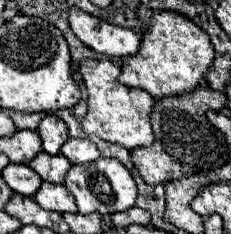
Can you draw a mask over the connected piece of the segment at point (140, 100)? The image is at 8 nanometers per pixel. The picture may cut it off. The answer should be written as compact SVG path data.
M84 60L80 64L80 74L84 86L88 90L88 112L82 120L82 130L86 134L96 134L102 140L122 144L128 150L138 146L150 146L154 142L154 134L150 128L150 112L154 98L142 88L130 88L120 84L116 78L120 76L120 66L112 60Z

